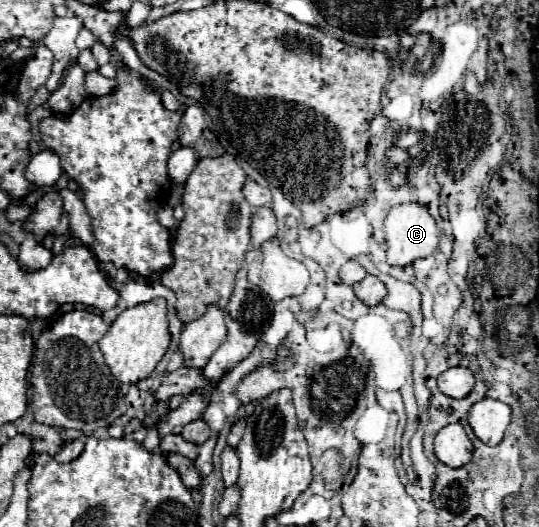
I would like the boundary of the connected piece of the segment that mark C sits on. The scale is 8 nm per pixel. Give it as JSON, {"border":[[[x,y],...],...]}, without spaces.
{"border":[[[421,203],[395,205],[385,219],[385,241],[387,241],[387,263],[389,265],[411,265],[419,257],[427,257],[437,249],[439,229],[427,207]]]}

